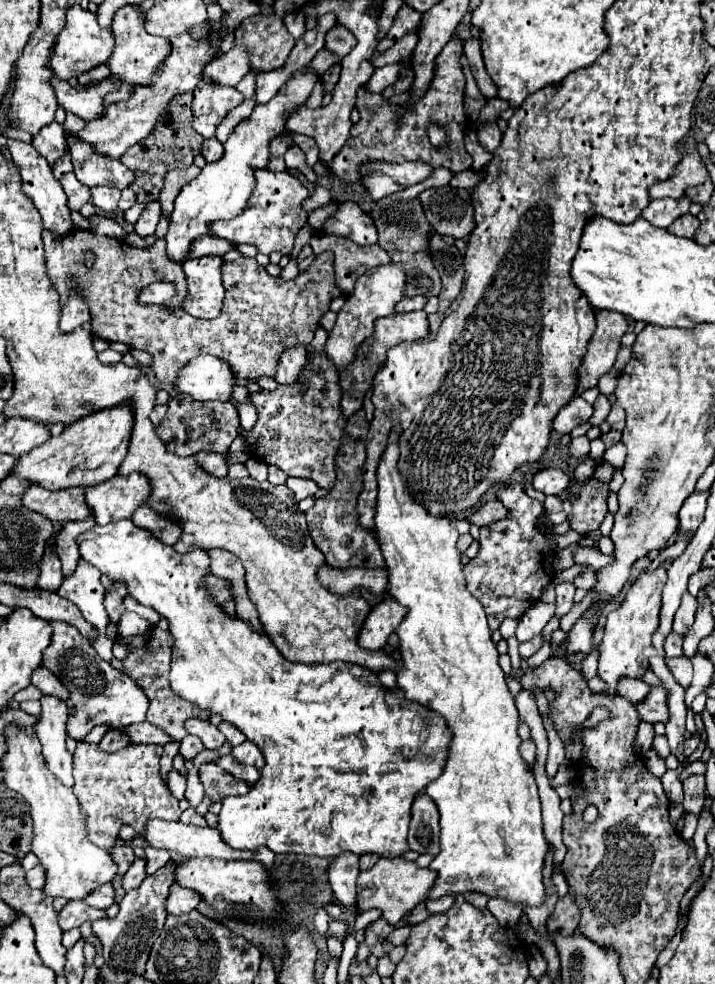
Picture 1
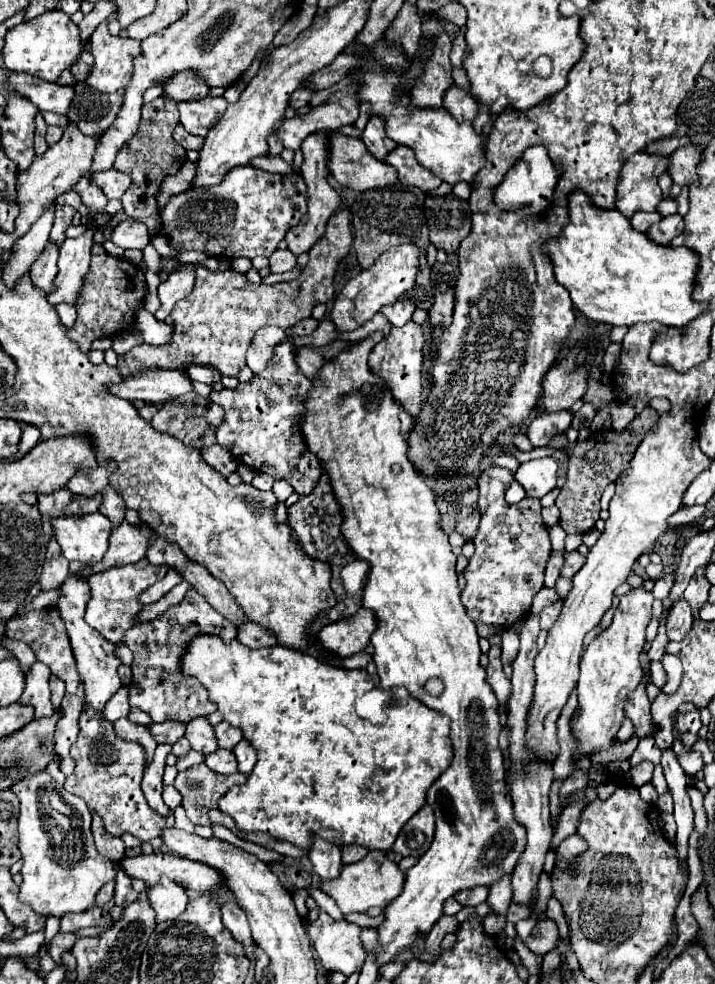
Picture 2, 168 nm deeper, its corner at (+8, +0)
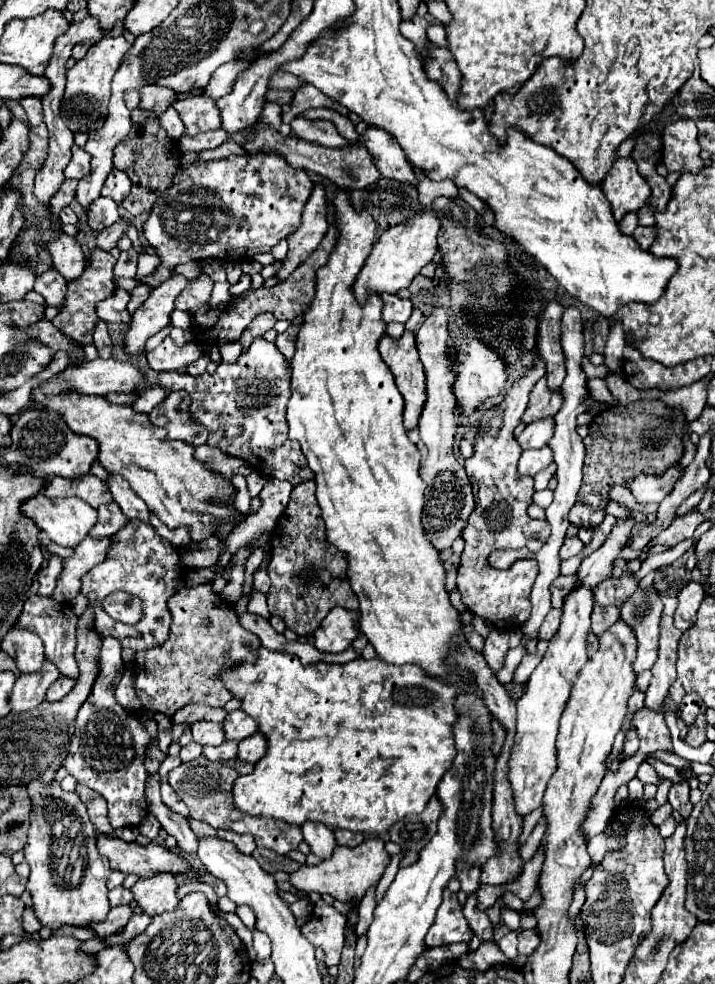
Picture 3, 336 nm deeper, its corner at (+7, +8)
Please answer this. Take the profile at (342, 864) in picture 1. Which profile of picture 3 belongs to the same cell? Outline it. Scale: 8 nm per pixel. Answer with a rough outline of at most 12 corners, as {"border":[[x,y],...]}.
{"border":[[320,822],[302,826],[312,854],[328,860],[336,848],[334,832]]}

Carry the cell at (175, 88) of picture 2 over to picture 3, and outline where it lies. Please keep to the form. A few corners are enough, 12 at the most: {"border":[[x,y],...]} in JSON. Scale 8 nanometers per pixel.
{"border":[[144,86],[140,108],[162,114],[178,96],[168,86]]}

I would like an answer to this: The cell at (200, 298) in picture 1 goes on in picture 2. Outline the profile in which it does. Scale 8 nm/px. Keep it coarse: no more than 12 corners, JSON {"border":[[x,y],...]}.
{"border":[[181,264],[159,286],[163,322],[173,306],[193,290],[195,268]]}

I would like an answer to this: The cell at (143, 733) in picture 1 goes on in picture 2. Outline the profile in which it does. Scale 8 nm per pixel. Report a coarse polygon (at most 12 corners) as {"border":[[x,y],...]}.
{"border":[[185,722],[151,724],[157,744],[175,744],[185,734]]}

